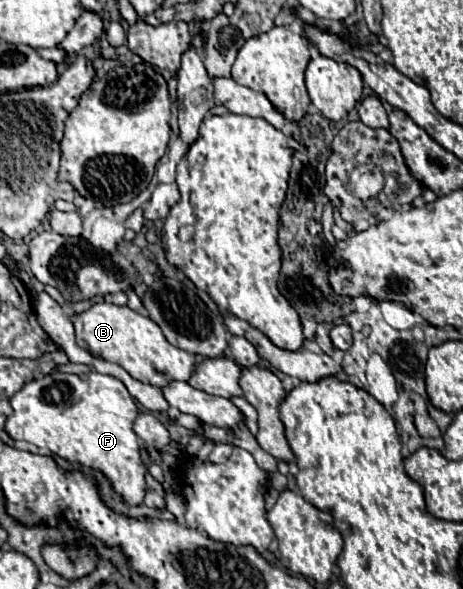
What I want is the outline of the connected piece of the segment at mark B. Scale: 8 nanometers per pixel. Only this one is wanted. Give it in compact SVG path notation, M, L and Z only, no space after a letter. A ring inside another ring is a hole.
M94 303L88 311L74 315L76 343L90 351L90 355L124 367L134 379L152 387L164 387L170 381L188 381L194 369L194 355L174 347L166 341L160 327L146 315L132 311L126 305Z

